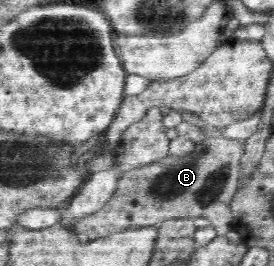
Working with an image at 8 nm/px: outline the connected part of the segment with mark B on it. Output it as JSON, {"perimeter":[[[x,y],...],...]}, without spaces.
{"perimeter":[[[212,136],[197,143],[191,155],[167,155],[146,166],[121,172],[111,199],[99,211],[77,219],[71,230],[95,240],[129,228],[159,226],[169,219],[206,217],[217,236],[226,236],[233,229],[230,203],[238,190],[243,153],[244,141]]]}

